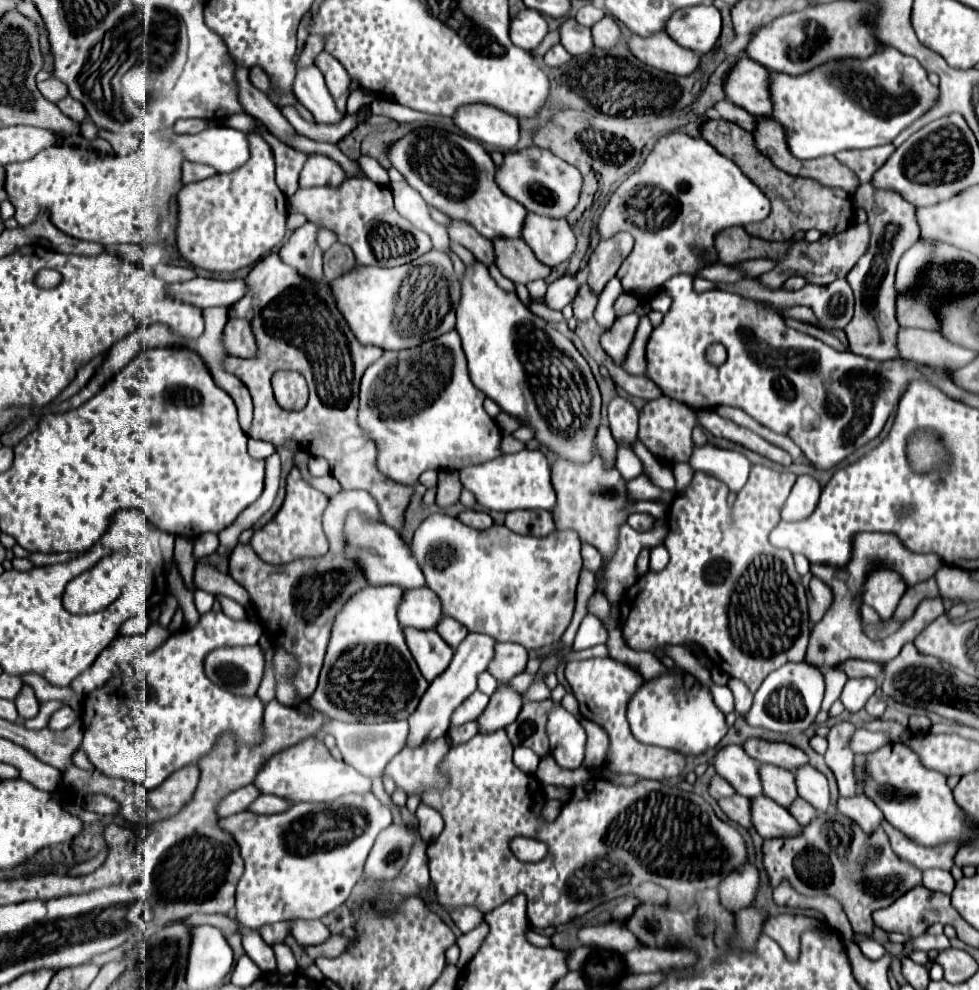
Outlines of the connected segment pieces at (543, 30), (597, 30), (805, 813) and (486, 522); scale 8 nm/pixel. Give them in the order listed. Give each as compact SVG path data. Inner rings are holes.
M528 8L518 12L516 18L512 18L512 28L510 28L512 42L528 52L536 50L546 34L548 34L548 24L536 10Z
M604 16L604 20L600 20L600 24L592 26L592 36L594 36L594 44L598 48L608 50L608 48L614 48L622 40L622 30L614 18Z
M796 800L796 804L792 804L792 808L788 808L790 812L792 812L792 816L796 816L796 820L800 820L800 824L802 826L806 826L806 824L810 824L810 820L814 820L816 818L816 808L812 806L812 804L808 804L806 800Z
M464 510L462 514L458 514L458 518L470 526L470 528L476 528L476 530L488 530L494 526L494 520L488 512L480 512L480 510Z

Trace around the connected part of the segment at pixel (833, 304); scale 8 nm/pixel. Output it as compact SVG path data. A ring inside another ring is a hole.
M744 280L740 284L720 284L722 290L728 290L728 292L736 292L740 296L746 296L746 298L752 298L752 300L766 300L778 308L786 308L786 306L808 306L812 308L814 316L818 318L818 322L824 326L826 332L830 330L844 330L844 326L850 322L852 318L852 312L854 312L854 296L852 296L852 288L848 286L846 280L836 280L828 286L812 286L812 284L806 284L804 288L800 290L794 290L794 292L786 292L786 290L768 290L768 288L762 288L758 284L758 280Z

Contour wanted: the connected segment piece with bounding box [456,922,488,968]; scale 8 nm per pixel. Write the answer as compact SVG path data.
M482 922L480 926L476 926L474 930L470 930L468 934L462 934L462 936L458 936L458 940L456 940L456 944L460 946L460 960L458 960L458 968L462 968L464 964L468 964L468 960L472 960L472 956L478 952L478 948L480 948L480 944L482 944L482 940L486 938L486 934L488 934L488 924L486 922Z

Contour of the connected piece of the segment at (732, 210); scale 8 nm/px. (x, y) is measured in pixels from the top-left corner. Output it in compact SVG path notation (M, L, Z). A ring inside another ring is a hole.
M668 134L662 136L646 162L634 172L610 198L600 220L598 232L620 232L628 230L634 236L634 250L624 260L618 270L624 292L632 292L640 300L648 300L660 292L666 280L676 274L696 276L706 264L718 260L714 238L718 232L732 226L746 226L752 222L762 222L770 214L770 200L764 192L726 156L716 152L706 140L690 138L688 134Z

